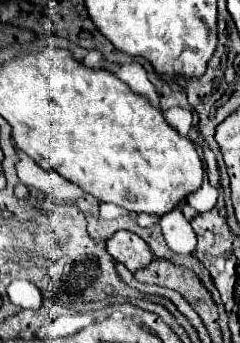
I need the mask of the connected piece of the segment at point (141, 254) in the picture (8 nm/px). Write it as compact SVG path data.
M115 231L107 239L107 253L123 263L129 271L137 271L147 267L153 261L153 253L149 245L131 231Z

